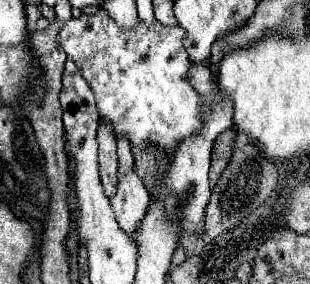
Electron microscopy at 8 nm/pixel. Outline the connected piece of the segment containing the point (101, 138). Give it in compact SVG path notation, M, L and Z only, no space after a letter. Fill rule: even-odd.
M105 122L99 124L97 142L99 142L99 176L107 198L111 198L117 188L117 146L111 124Z

